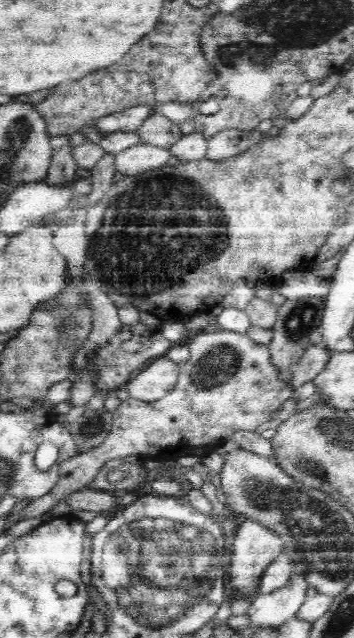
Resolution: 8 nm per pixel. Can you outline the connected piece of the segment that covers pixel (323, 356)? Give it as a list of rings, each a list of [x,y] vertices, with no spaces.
[[[310,344],[305,353],[301,356],[298,365],[295,365],[295,371],[292,373],[292,381],[288,384],[292,389],[309,381],[314,381],[314,377],[325,367],[329,361],[331,350],[324,344],[319,346]]]

